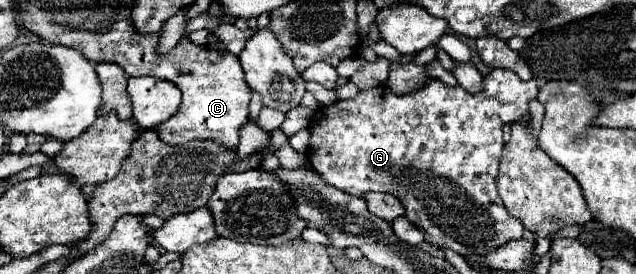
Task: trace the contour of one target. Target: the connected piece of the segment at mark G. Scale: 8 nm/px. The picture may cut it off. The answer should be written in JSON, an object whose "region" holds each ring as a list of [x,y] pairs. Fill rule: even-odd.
{"region":[[[492,69],[488,75],[484,75],[482,77],[482,91],[478,91],[478,93],[470,93],[460,85],[448,87],[440,79],[428,79],[424,83],[424,87],[420,87],[418,91],[406,93],[406,95],[396,95],[388,87],[380,85],[380,87],[374,87],[374,89],[368,89],[368,91],[360,91],[354,99],[340,99],[336,103],[328,105],[328,107],[318,107],[318,111],[312,117],[312,129],[310,129],[312,139],[310,139],[308,159],[310,159],[310,165],[326,179],[326,183],[338,187],[340,191],[346,191],[348,195],[362,197],[366,191],[380,191],[380,193],[396,195],[402,201],[404,209],[406,209],[406,217],[424,233],[424,239],[430,245],[452,249],[462,257],[472,255],[472,253],[486,255],[486,251],[494,251],[494,247],[498,247],[498,243],[496,243],[498,239],[500,239],[500,245],[502,245],[502,243],[508,243],[512,239],[522,239],[524,237],[522,223],[518,223],[518,219],[514,219],[506,211],[506,207],[504,207],[504,203],[502,203],[502,199],[496,191],[496,175],[498,175],[498,163],[500,163],[500,153],[502,153],[502,145],[504,145],[502,127],[518,123],[520,119],[526,119],[528,103],[532,99],[536,99],[536,93],[538,93],[538,83],[534,79],[532,81],[522,81],[518,75],[514,75],[512,71],[506,71],[506,69]]]}

